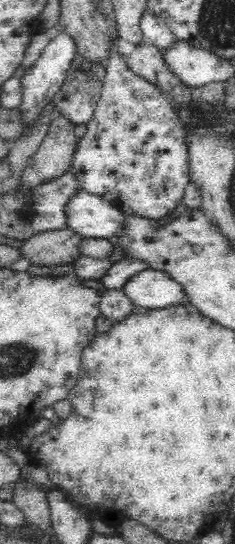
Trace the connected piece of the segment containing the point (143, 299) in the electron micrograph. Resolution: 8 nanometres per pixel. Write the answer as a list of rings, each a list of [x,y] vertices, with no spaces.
[[[157,269],[140,271],[122,288],[139,310],[175,307],[186,301],[183,286],[171,275]]]

